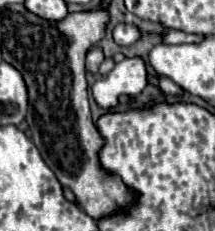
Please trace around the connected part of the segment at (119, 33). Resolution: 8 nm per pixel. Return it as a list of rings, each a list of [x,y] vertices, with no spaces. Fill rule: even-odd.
[[[117,25],[113,31],[113,39],[119,45],[131,45],[133,41],[139,39],[139,33],[133,25]]]

